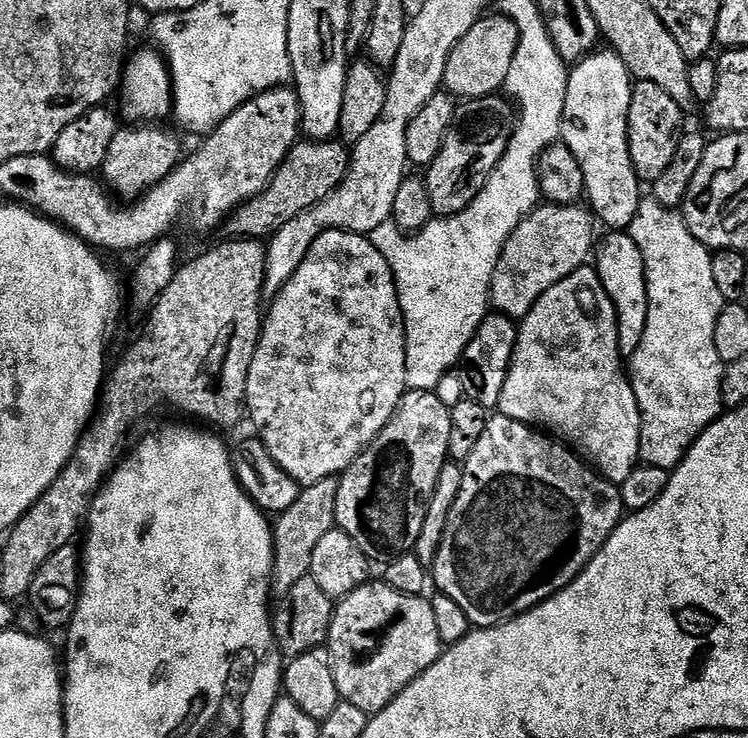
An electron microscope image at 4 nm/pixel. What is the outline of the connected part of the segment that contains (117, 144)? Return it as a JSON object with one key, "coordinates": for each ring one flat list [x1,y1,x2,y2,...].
{"coordinates":[[144,122,139,126,121,127,114,134,114,142,110,142,110,150,102,169,103,175,108,175,106,184,109,189,137,188,137,193,143,194,174,171,182,160,180,140,170,129,164,127,168,126,153,126]]}

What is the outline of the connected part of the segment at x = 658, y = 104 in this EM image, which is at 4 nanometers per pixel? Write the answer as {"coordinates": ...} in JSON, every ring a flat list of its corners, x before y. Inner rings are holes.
{"coordinates":[[645,80,633,83,628,115,628,145,634,170,641,181,654,182,662,178,666,166,674,162,674,150,678,150,678,142,685,127,684,120,685,112,678,106,678,102,674,102,674,98,670,98,670,94,666,94,666,90,662,90,662,86,654,86,654,82]]}

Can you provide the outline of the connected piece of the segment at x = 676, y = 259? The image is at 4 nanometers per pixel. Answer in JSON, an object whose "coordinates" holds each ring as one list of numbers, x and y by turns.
{"coordinates":[[646,196,641,199,638,212,634,216,634,221,631,222,631,226,628,229,628,233,636,242,640,252,642,254,643,261,645,263,645,276,647,280,647,294,649,302,649,310,647,314,646,328,644,330,644,336,642,336,642,342,640,342,639,349,636,350,636,354,630,359,628,366,629,377,632,382,632,387,635,390,635,398,639,403,641,412,641,457,645,463,658,466,660,469,666,469,669,472,673,471,677,465,684,460,687,451,695,444,698,436,705,431,717,419,717,417,723,415,724,405,721,398,721,382,724,378,725,364,718,354,717,347,714,343,714,330,716,329,718,316,726,303,724,295,718,290,718,286,715,285,714,272,711,251,705,247,704,244,694,239,690,234,688,224,685,223,683,215,675,209,663,207,655,197]]}

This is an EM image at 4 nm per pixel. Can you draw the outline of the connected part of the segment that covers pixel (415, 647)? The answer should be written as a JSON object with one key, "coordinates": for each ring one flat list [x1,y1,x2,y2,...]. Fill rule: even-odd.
{"coordinates":[[369,582,349,596,343,597,335,605,326,641,328,653,332,655,334,666,334,682,338,682,338,694,341,700,350,702,350,706,358,706,358,710,366,710,369,714,382,711,414,678,418,678,446,650,440,639,438,621,434,618,431,599,410,594,398,594,389,584]]}

